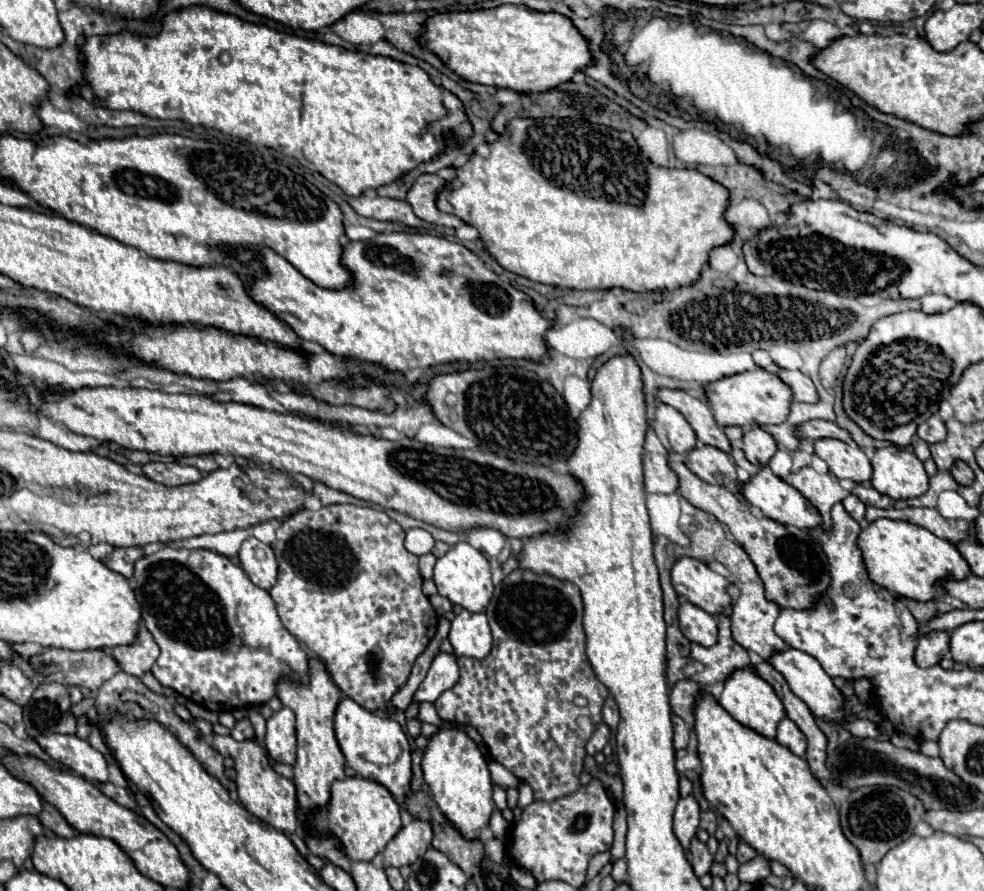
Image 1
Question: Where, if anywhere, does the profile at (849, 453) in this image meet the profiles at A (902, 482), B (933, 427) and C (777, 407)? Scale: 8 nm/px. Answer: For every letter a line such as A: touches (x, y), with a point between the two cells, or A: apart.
A: touches (871, 467)
B: apart
C: apart

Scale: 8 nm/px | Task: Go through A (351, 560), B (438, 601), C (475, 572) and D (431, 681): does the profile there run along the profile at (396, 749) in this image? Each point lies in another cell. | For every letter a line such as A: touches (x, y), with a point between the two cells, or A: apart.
A: touches (363, 706)
B: apart
C: apart
D: apart

